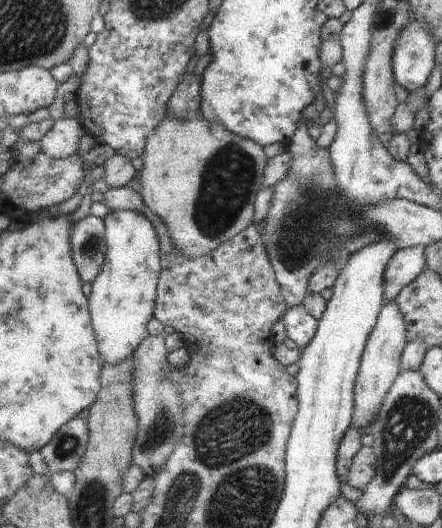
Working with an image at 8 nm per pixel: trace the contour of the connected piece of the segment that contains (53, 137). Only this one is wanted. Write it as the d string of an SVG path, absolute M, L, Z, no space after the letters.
M57 120L50 133L39 143L42 152L54 159L72 157L79 152L83 137L87 135L86 127L81 120Z

